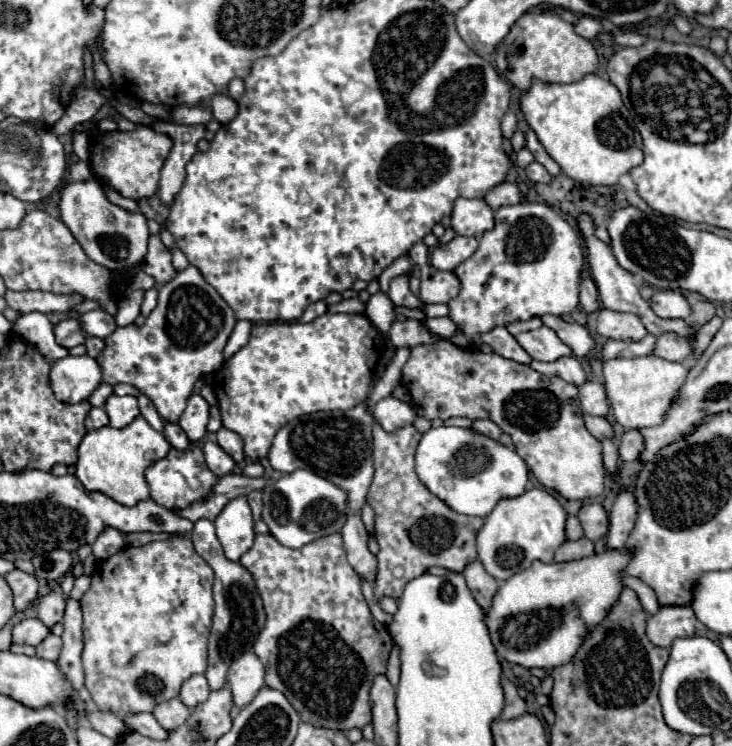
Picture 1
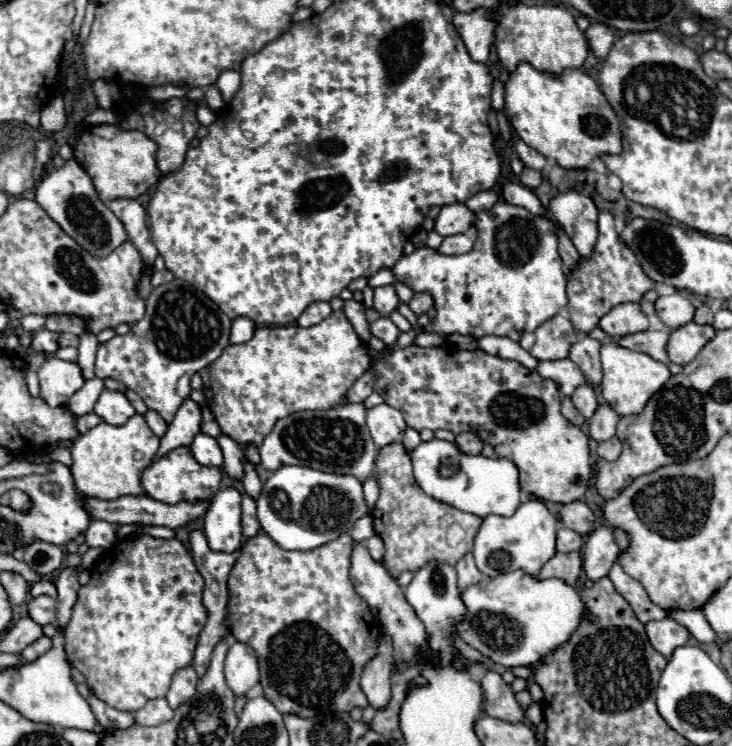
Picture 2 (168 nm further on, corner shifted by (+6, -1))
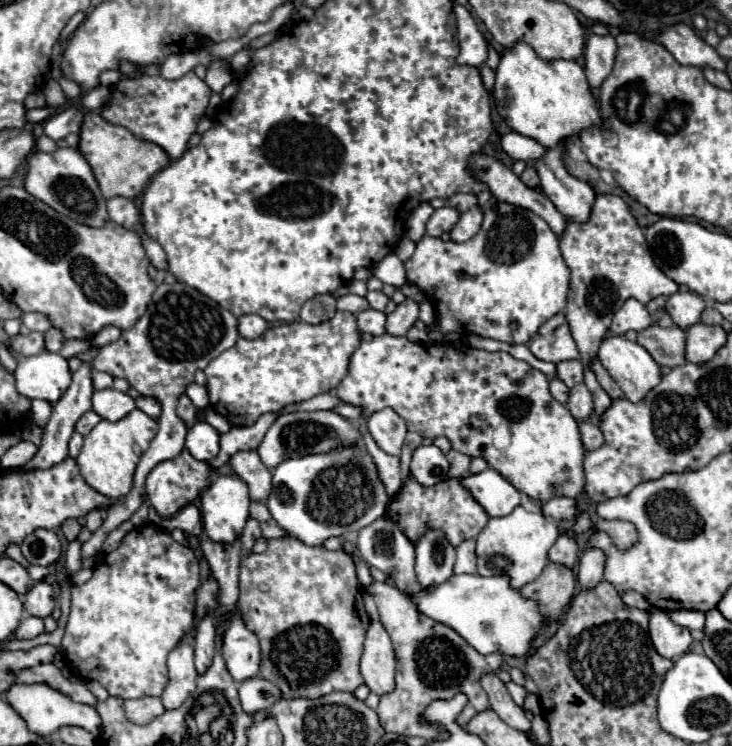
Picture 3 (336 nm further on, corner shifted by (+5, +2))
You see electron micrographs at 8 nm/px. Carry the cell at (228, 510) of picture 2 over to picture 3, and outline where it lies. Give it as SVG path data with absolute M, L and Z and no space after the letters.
M222 474L216 476L206 490L200 494L200 514L202 514L202 524L206 516L206 528L204 532L208 534L210 540L214 542L234 542L248 520L248 506L250 506L250 496L248 496L248 486L244 480L240 480L236 474Z

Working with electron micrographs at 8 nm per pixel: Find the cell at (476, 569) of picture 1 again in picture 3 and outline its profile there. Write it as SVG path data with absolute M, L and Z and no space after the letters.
M464 540L456 552L456 564L454 564L454 574L474 574L476 572L476 552L474 552L474 544L476 540Z

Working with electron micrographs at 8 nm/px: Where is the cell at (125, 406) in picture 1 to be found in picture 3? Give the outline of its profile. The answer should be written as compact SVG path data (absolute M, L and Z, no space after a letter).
M114 388L96 390L92 396L92 410L108 422L118 422L120 418L124 418L134 408L136 408L134 400L128 394L118 392Z

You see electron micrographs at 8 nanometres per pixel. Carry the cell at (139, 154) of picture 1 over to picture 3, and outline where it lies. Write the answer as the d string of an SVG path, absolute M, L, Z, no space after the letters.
M84 112L84 120L80 126L78 150L88 160L90 168L100 184L102 196L106 200L116 198L116 196L124 196L124 198L134 200L136 196L142 194L148 180L156 172L160 172L164 166L170 164L168 154L160 146L134 138L124 126L114 126L114 124L106 122L96 112Z

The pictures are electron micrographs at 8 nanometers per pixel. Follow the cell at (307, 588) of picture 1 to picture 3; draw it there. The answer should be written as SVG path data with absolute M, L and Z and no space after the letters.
M292 536L268 540L266 552L250 554L240 562L238 610L260 640L260 676L270 678L286 698L320 698L338 690L354 692L364 682L358 666L370 618L364 610L364 590L356 580L356 566L346 552L306 546Z

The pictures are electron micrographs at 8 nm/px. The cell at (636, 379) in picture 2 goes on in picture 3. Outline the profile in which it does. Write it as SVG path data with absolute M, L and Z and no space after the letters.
M622 336L604 338L598 350L598 360L622 388L624 398L630 402L640 402L660 382L660 366L654 362L654 358L648 354L646 348L642 348L638 342L630 342L628 338Z

